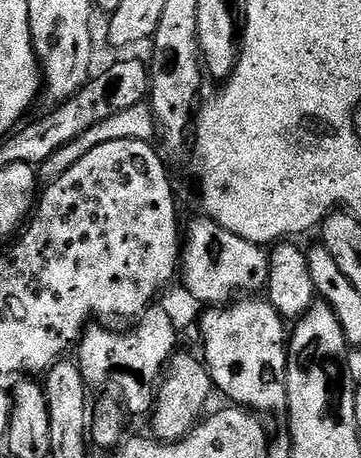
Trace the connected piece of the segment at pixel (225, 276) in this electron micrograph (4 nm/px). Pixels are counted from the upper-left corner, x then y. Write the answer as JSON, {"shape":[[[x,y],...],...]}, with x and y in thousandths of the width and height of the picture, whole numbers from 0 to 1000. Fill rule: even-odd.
{"shape":[[[568,469],[551,474],[526,500],[526,528],[510,535],[510,587],[526,594],[515,605],[518,635],[560,670],[612,670],[645,659],[659,642],[704,644],[734,633],[748,572],[740,546],[665,522],[665,513],[643,513],[643,504],[620,504],[609,487]]]}

